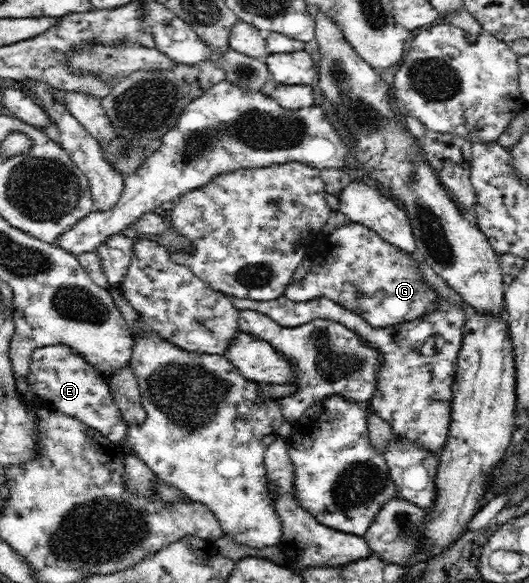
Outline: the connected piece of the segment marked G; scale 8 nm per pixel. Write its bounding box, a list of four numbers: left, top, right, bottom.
[284,222,441,328]

